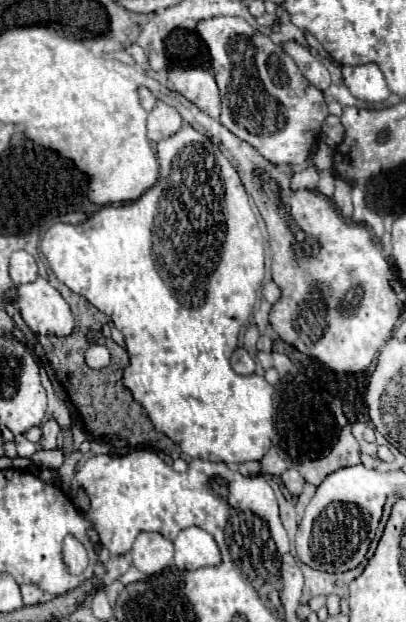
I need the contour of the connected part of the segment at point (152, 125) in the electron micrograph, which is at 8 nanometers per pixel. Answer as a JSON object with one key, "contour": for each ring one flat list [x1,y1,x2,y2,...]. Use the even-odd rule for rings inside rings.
{"contour":[[158,101,148,115,148,137,154,143,174,135,180,127,182,127,182,117,178,109,174,109,164,101]]}

